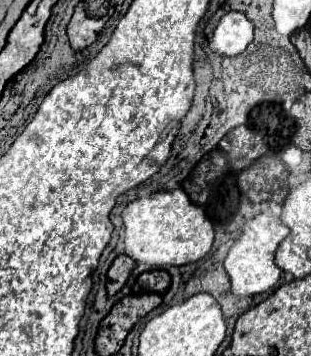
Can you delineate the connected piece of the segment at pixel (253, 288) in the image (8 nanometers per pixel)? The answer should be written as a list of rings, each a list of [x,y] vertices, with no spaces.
[[[260,212],[244,226],[240,238],[232,244],[232,248],[224,260],[224,270],[230,276],[232,294],[254,296],[254,294],[266,292],[276,286],[276,282],[282,276],[282,270],[274,264],[274,254],[276,254],[278,244],[284,240],[284,236],[288,236],[286,224],[278,216],[272,216],[266,212]]]

